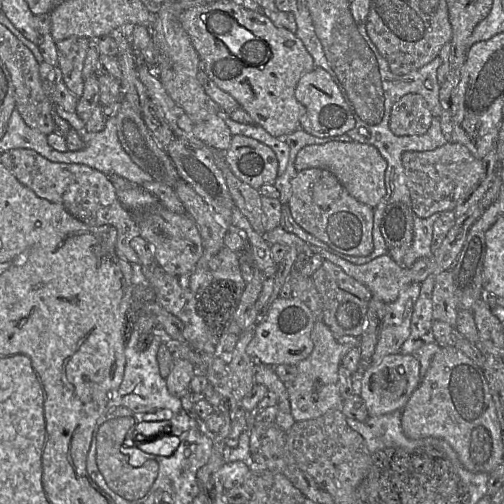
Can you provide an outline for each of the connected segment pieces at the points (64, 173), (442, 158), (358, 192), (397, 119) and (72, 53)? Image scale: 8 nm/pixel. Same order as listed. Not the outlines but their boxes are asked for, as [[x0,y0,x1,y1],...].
[[1,148,141,264],[402,141,484,218],[294,141,386,208],[390,93,432,137],[56,36,94,99]]

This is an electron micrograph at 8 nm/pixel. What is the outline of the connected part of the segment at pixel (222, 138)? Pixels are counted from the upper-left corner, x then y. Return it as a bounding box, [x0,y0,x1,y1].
[193,114,232,152]

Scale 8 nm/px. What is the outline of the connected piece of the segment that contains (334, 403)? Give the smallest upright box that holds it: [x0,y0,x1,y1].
[284,321,352,421]

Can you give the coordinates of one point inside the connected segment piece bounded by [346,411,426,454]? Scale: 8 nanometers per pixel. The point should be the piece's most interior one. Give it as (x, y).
(384, 431)

